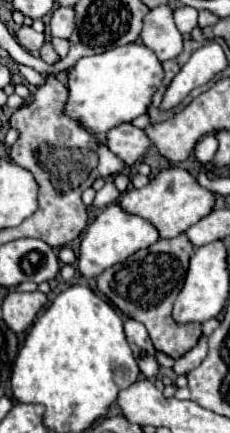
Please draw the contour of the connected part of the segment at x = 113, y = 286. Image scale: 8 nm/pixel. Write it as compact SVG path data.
M180 234L170 240L158 240L150 248L138 250L126 262L120 262L106 272L100 274L98 292L106 296L122 314L142 322L150 334L150 340L156 350L172 356L174 360L192 350L200 338L200 324L176 324L170 318L172 304L184 284L184 276L188 270L192 244Z

